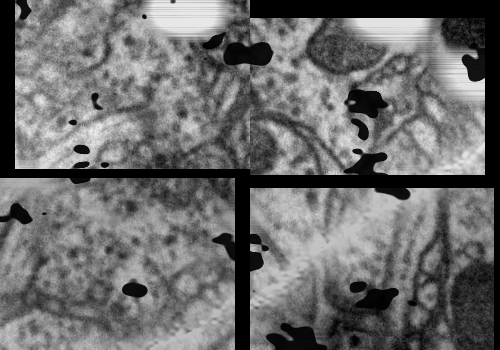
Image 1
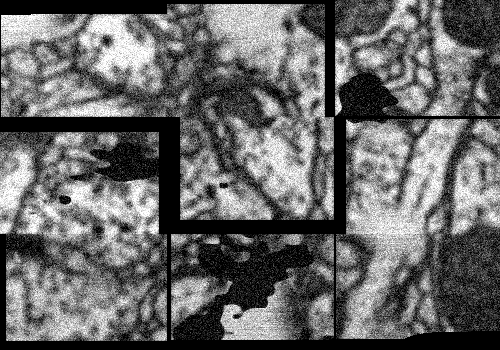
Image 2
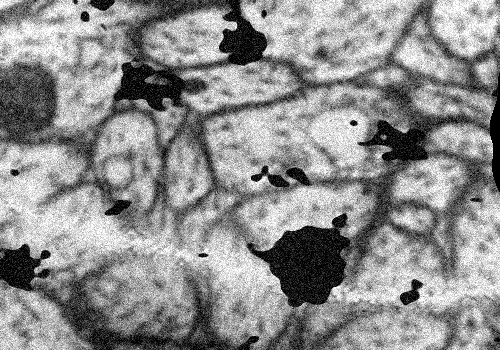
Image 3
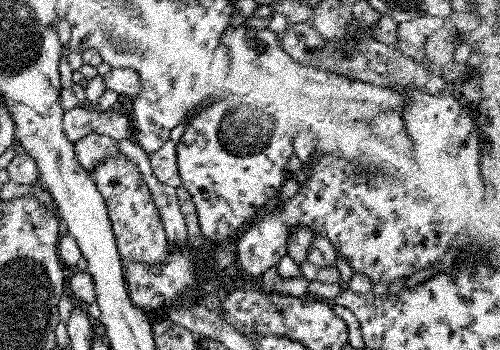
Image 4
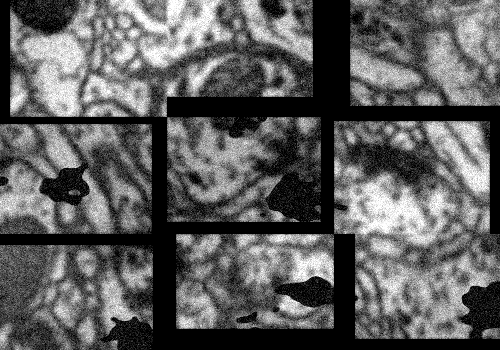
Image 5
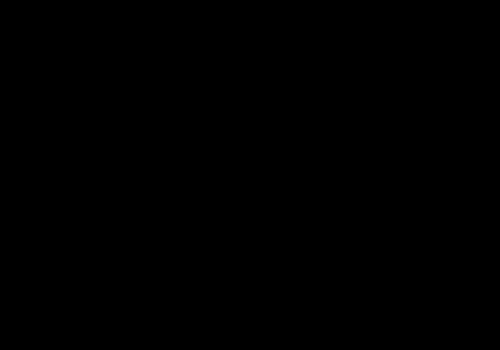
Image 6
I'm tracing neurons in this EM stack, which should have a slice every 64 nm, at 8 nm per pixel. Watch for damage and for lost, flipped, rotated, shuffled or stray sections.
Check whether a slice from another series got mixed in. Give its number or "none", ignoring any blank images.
3

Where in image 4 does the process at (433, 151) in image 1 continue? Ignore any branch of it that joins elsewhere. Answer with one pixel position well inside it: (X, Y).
(76, 123)

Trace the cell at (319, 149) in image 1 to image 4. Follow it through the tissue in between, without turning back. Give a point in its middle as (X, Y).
(163, 163)

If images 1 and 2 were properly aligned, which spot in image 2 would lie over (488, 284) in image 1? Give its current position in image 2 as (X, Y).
(478, 238)

